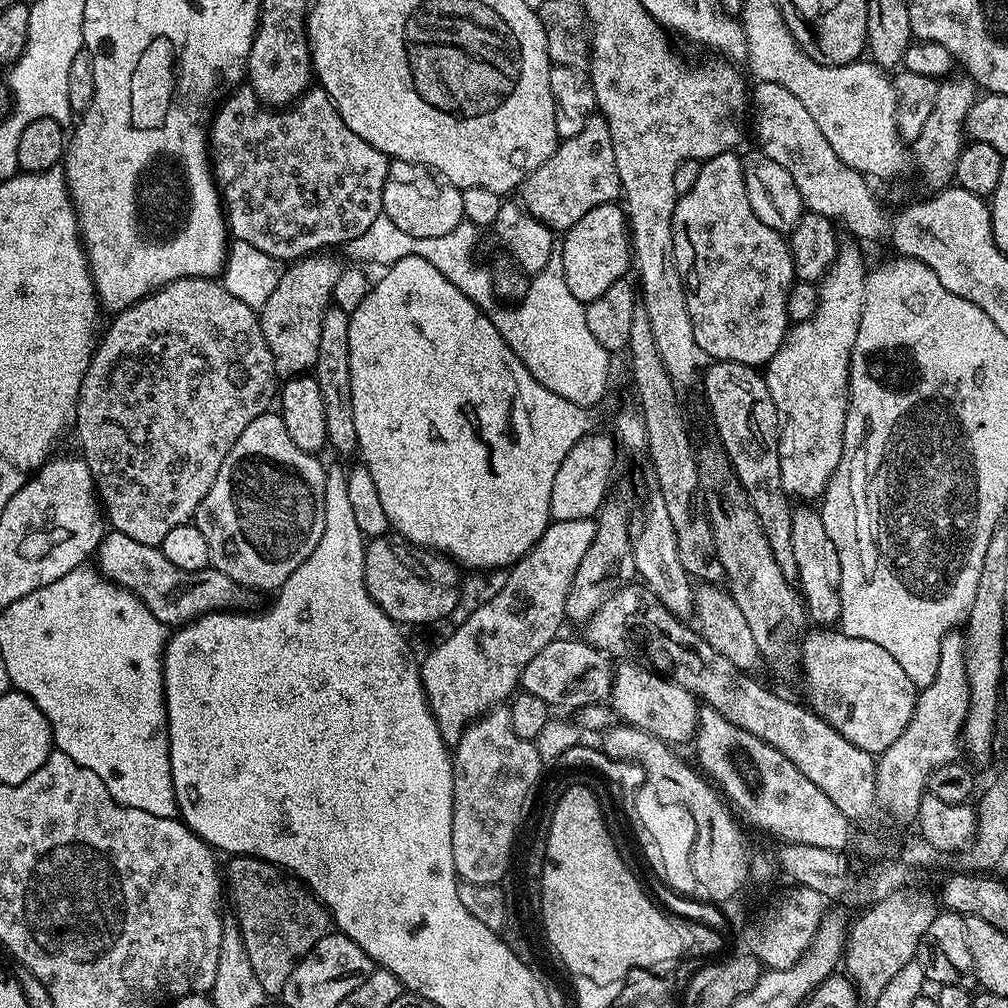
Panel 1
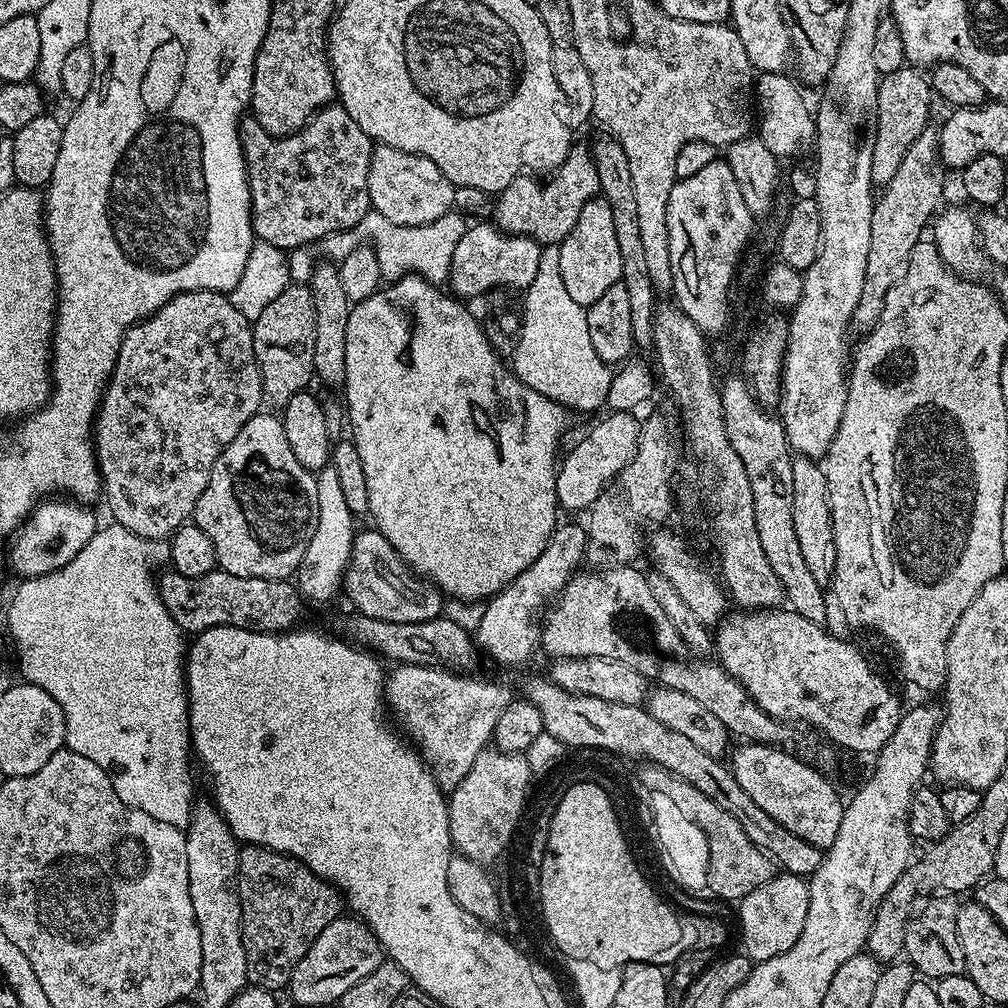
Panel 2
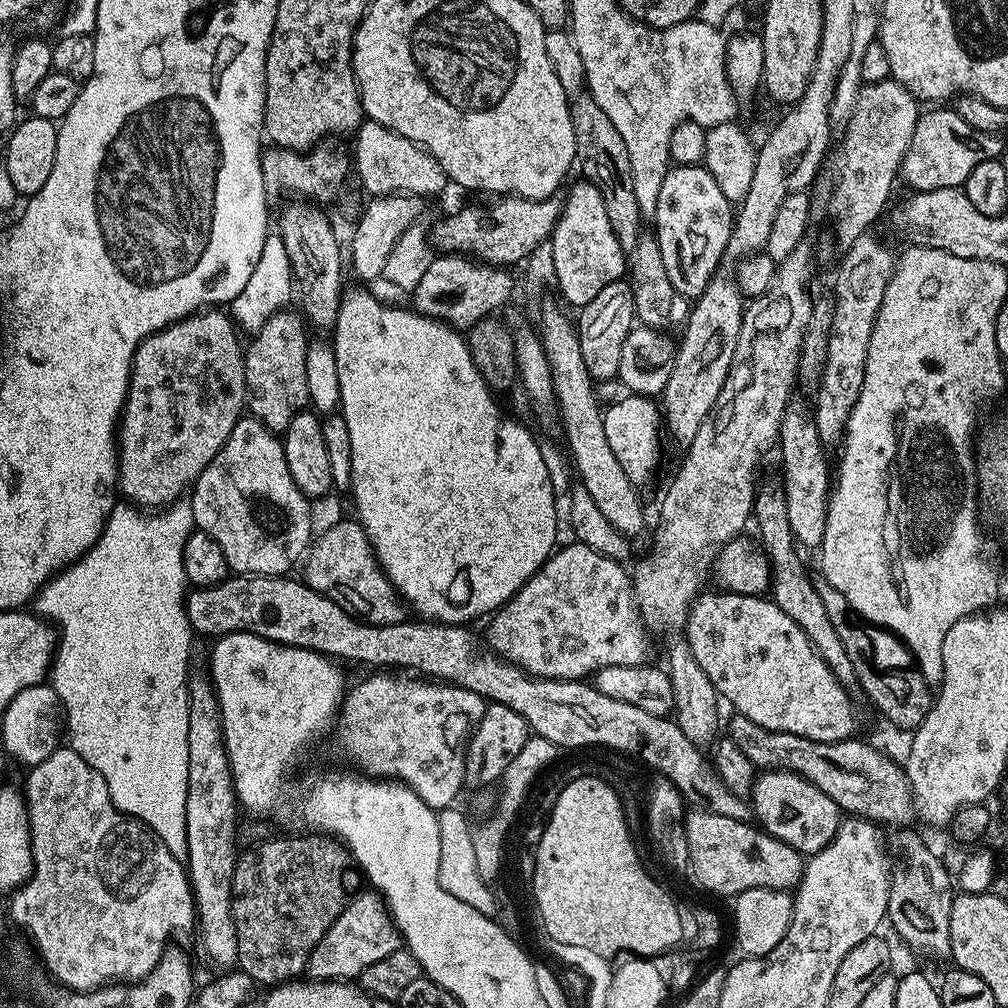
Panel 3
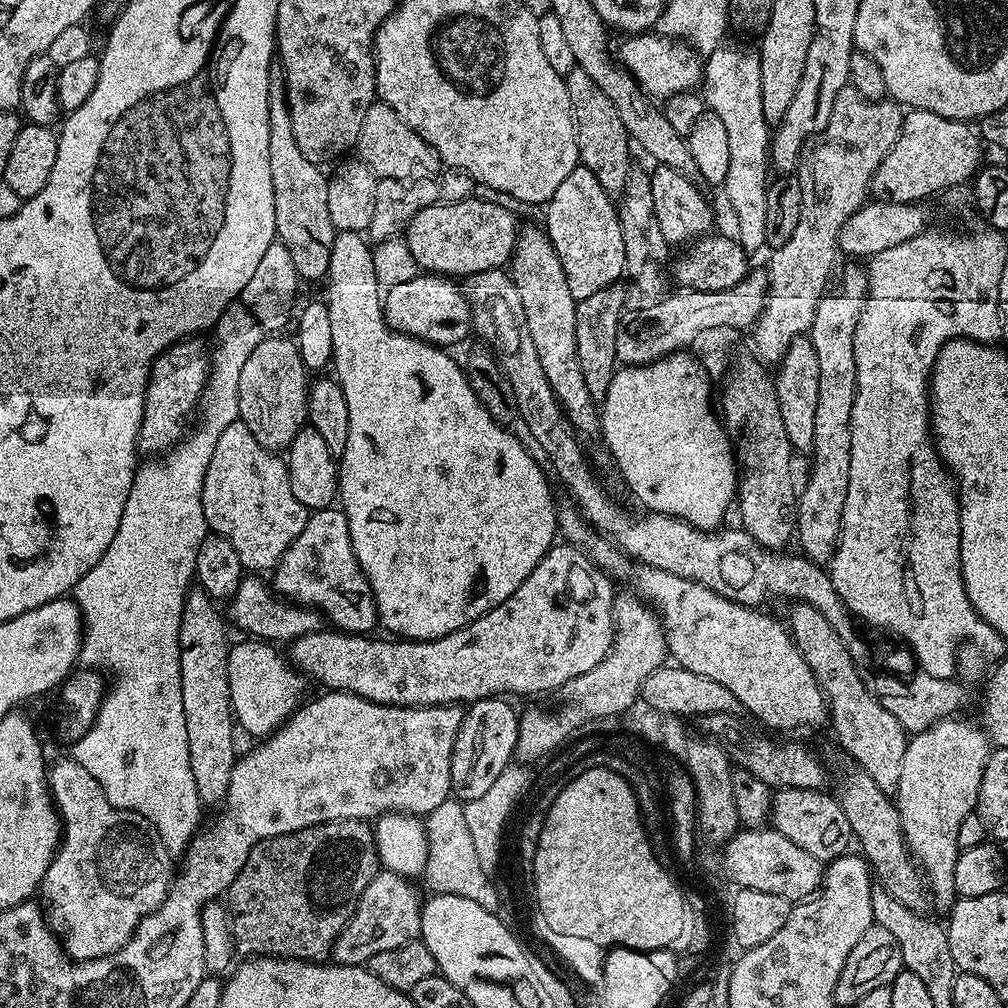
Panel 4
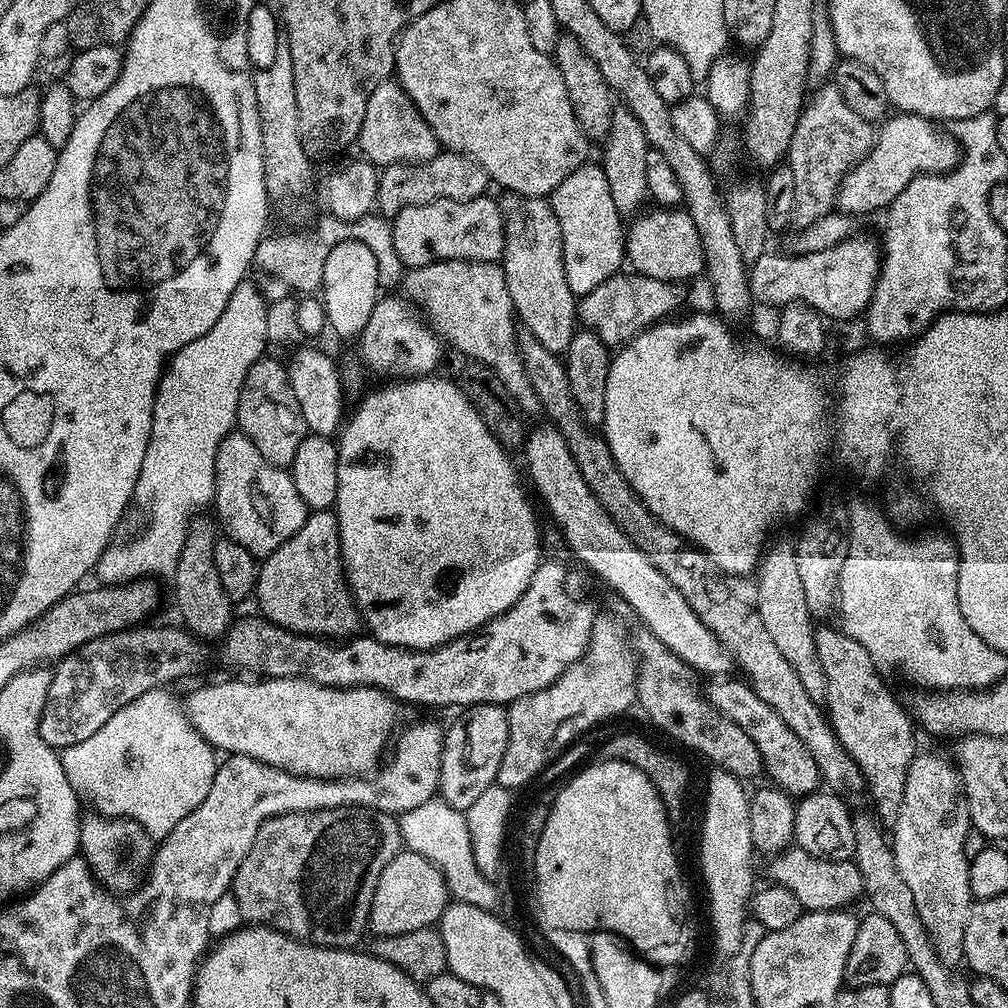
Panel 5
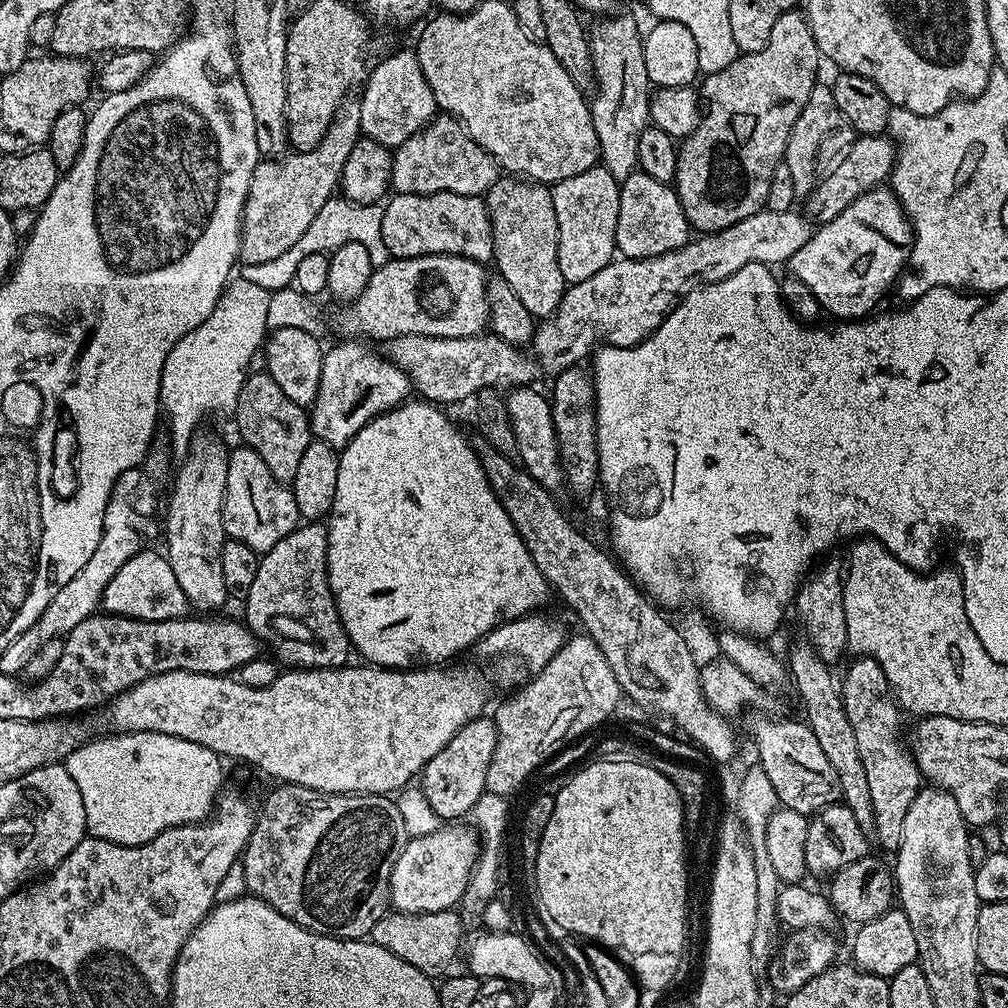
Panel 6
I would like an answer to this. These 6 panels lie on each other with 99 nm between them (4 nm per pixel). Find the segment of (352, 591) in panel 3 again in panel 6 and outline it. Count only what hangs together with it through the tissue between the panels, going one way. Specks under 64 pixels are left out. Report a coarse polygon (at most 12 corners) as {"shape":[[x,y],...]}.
{"shape":[[328,530],[260,556],[243,619],[281,665],[353,655],[328,581]]}

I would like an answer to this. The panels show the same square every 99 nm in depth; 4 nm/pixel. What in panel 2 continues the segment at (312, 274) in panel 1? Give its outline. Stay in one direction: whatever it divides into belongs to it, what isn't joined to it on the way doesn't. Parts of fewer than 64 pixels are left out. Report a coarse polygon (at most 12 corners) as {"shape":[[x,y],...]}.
{"shape":[[289,283],[252,324],[264,395],[314,380],[314,298]]}

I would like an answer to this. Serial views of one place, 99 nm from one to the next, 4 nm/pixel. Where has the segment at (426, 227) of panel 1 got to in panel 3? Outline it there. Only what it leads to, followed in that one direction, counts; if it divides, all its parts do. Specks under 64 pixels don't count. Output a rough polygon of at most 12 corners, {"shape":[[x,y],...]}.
{"shape":[[365,119],[354,172],[369,197],[436,196],[448,175],[425,148]]}

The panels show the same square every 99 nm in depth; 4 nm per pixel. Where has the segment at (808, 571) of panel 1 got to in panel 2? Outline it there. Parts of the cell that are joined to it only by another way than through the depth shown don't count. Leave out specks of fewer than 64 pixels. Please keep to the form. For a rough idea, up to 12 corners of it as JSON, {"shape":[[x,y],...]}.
{"shape":[[811,457],[791,466],[802,558],[822,586],[836,565],[828,483]]}

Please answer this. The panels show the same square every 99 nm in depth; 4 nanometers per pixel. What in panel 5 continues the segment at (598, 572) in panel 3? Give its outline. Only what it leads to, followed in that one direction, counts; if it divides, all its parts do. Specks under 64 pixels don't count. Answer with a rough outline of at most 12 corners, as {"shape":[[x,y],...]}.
{"shape":[[545,559],[522,598],[428,652],[303,636],[253,614],[228,668],[507,706],[587,652],[585,573]]}

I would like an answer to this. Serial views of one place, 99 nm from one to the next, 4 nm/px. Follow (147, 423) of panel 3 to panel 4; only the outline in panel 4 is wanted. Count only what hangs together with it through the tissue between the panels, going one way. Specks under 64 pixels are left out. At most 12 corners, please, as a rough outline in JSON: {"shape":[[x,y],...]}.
{"shape":[[179,340],[152,363],[141,453],[181,439],[210,371],[210,348]]}

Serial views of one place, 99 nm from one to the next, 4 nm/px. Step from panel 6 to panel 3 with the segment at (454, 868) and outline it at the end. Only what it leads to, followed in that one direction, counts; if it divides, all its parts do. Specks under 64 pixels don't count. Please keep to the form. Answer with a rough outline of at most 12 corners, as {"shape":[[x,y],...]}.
{"shape":[[383,895],[353,896],[306,972],[352,982],[401,951]]}

